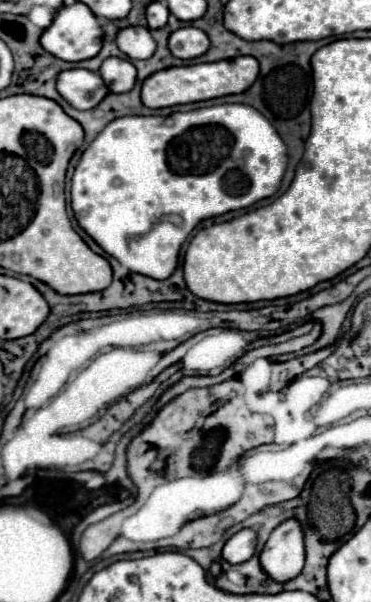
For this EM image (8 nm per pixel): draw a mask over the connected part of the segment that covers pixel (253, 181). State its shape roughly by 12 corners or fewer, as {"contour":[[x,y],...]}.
{"contour":[[257,109],[117,117],[71,179],[79,227],[165,279],[199,221],[275,195]]}

